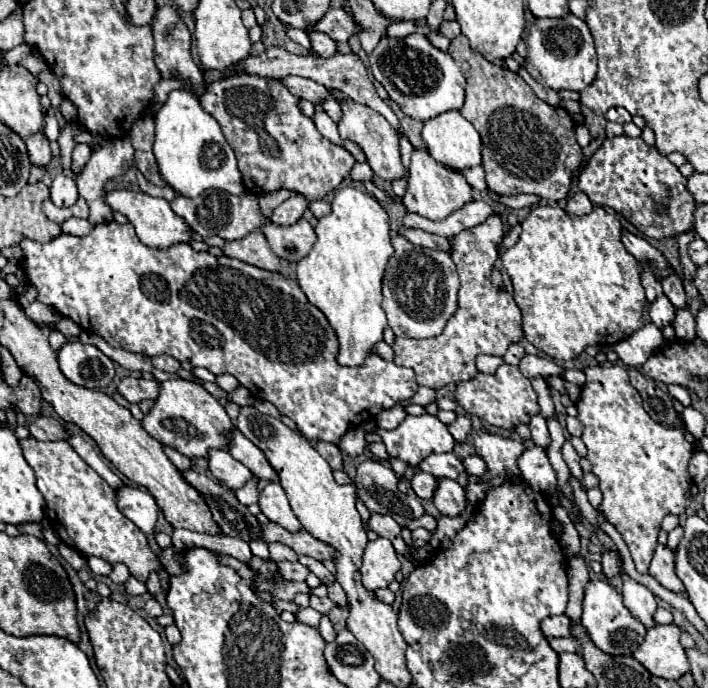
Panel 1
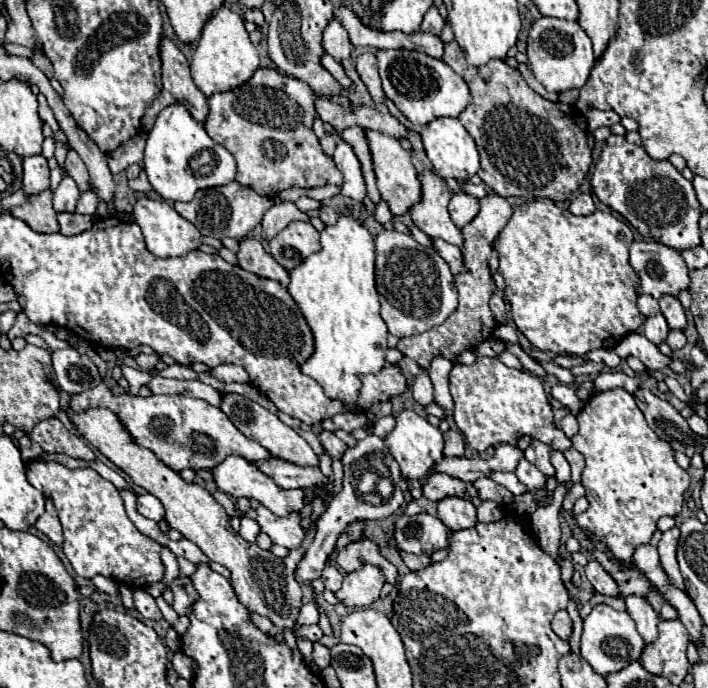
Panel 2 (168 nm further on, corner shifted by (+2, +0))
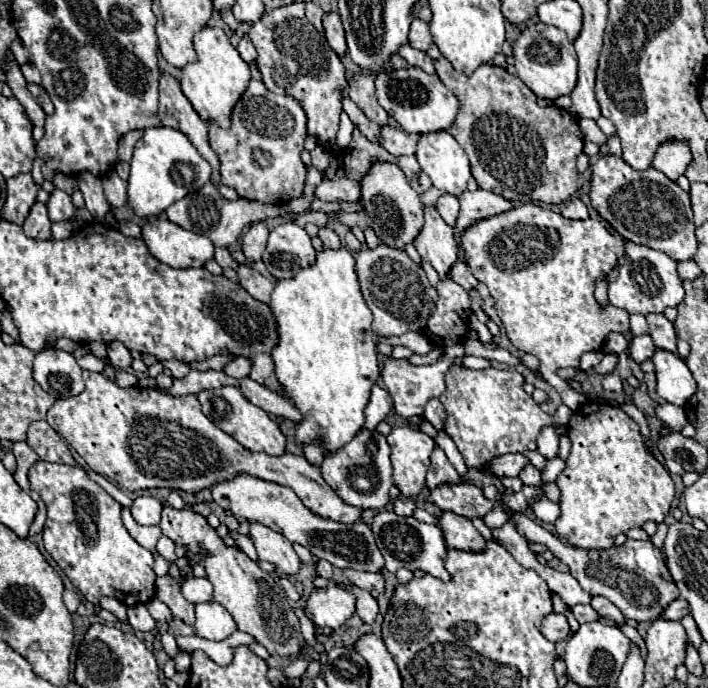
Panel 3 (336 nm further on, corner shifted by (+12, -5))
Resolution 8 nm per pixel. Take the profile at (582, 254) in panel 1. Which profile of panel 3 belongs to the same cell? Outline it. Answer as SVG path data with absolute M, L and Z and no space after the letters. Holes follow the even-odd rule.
M522 204L504 214L486 218L476 226L470 226L462 236L462 244L466 248L470 272L488 286L496 300L494 308L510 342L518 350L534 354L540 360L540 374L544 380L560 392L564 404L570 410L578 410L586 402L586 396L574 394L566 382L560 382L556 370L562 366L580 366L582 354L590 350L602 350L608 334L630 330L628 312L612 304L604 304L604 308L600 308L594 298L596 280L604 280L604 276L608 276L618 258L624 254L624 238L608 232L600 220L568 220L550 208Z

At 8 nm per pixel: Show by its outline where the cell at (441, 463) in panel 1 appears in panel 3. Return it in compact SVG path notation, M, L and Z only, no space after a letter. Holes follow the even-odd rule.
M504 454L504 456L496 456L496 460L490 460L486 464L486 470L498 480L502 480L504 476L518 476L526 462L528 460L522 454Z

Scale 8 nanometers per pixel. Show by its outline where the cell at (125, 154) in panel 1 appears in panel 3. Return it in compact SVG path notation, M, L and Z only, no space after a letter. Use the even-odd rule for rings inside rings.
M132 130L132 132L128 132L128 134L120 140L116 164L120 164L120 162L130 162L130 160L132 160L132 150L134 150L134 144L140 140L140 136L142 136L142 130Z

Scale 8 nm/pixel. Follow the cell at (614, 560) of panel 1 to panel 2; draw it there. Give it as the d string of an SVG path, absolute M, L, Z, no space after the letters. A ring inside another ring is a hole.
M594 559L588 561L584 573L598 593L608 597L618 597L618 585L614 583L614 579L610 579L610 575L606 575L606 571L602 571L602 567L598 567L598 563L594 563Z

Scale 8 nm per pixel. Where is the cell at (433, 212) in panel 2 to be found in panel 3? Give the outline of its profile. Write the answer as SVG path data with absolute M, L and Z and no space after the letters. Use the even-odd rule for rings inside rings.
M424 206L424 216L426 222L420 234L416 236L414 246L424 260L432 262L432 266L438 270L440 278L444 280L450 266L458 260L456 256L458 246L452 236L452 228L442 220L442 216L436 212L434 206Z

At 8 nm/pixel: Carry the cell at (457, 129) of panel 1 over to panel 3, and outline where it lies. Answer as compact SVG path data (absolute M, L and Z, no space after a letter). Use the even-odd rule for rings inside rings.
M440 130L422 134L416 146L416 158L436 188L454 196L466 190L470 162L450 132Z

